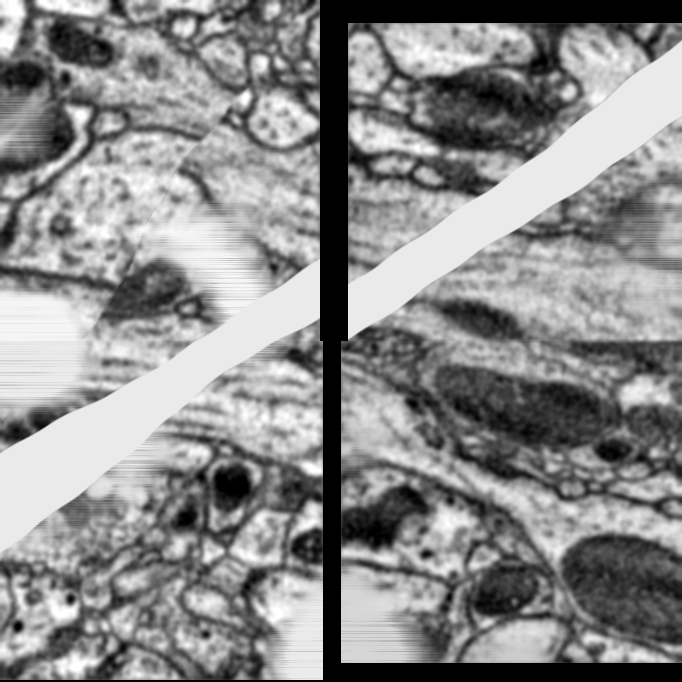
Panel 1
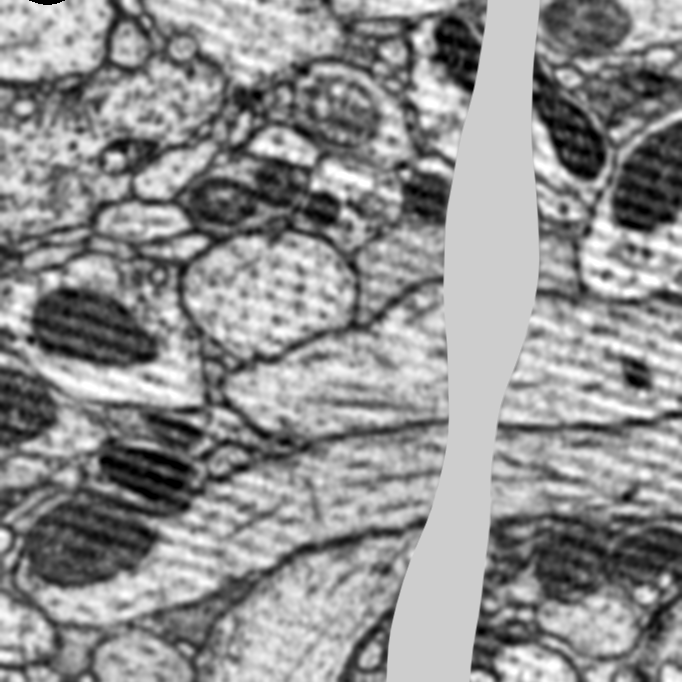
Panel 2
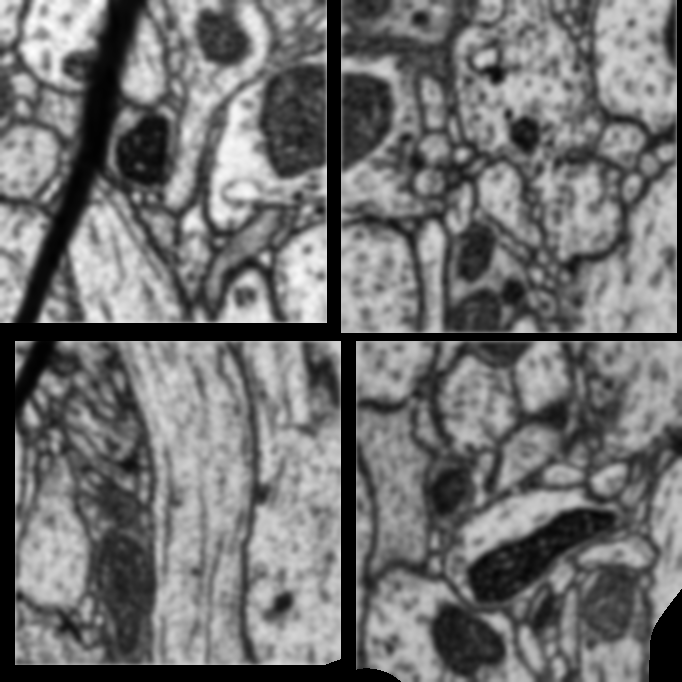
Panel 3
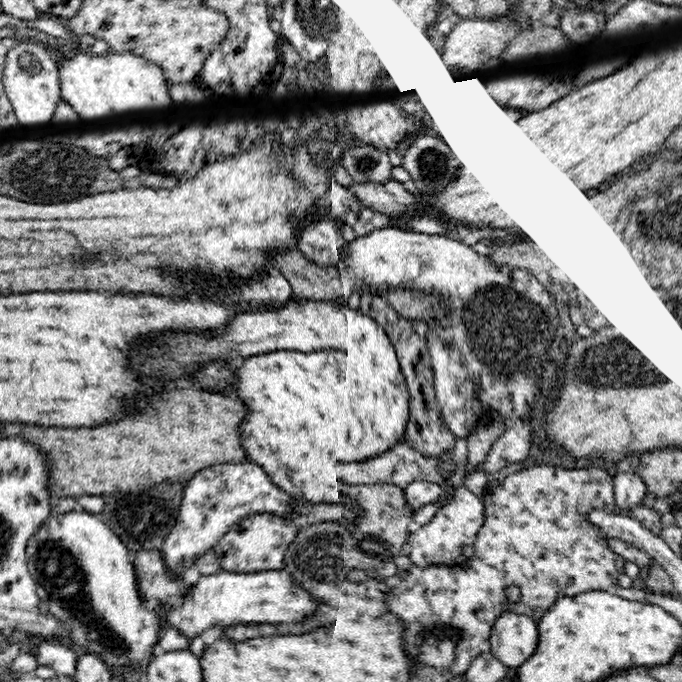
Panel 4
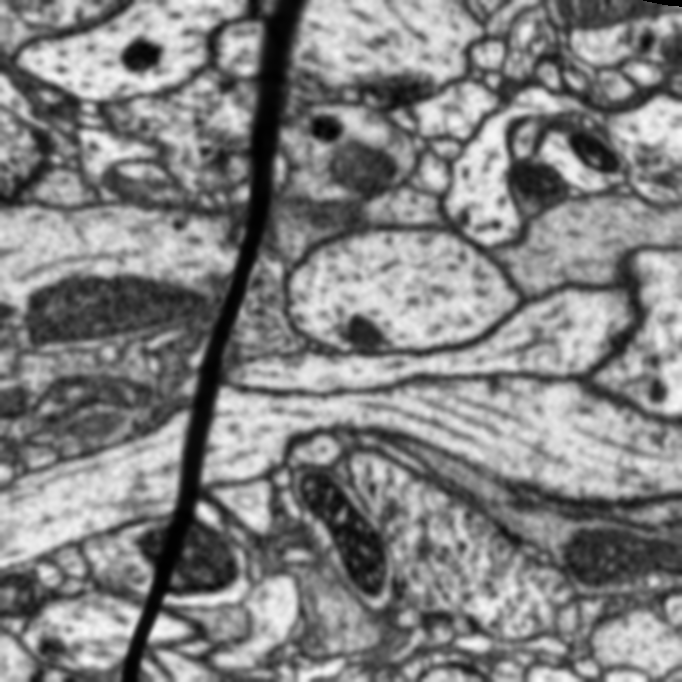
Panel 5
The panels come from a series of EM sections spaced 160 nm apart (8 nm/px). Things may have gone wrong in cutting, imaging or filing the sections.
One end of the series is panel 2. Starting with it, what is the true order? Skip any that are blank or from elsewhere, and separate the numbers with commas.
2, 3, 4, 5, 1

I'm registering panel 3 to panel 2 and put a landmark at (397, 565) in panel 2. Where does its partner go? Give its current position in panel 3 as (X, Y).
(103, 392)

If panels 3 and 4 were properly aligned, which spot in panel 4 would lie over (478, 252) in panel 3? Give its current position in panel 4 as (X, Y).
(411, 513)

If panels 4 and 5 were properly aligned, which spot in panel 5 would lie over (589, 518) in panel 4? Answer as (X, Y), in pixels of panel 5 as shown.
(122, 163)

